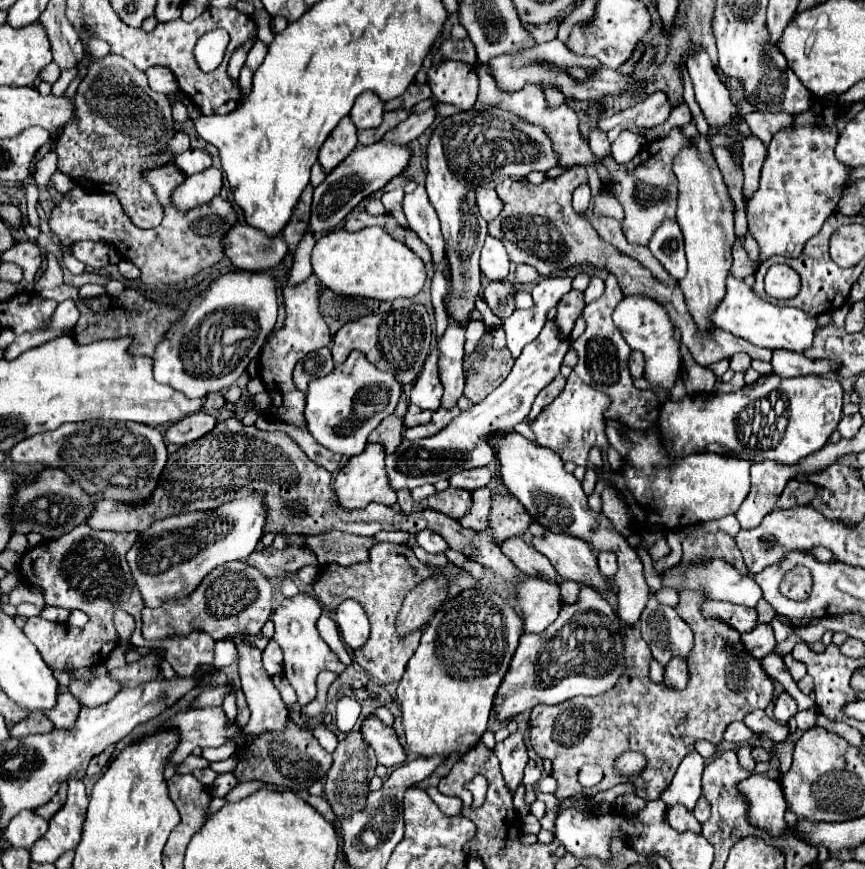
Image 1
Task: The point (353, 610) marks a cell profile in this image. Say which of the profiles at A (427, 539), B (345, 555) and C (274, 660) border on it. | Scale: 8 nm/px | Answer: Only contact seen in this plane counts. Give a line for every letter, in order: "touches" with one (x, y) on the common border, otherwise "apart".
A: apart
B: apart
C: apart

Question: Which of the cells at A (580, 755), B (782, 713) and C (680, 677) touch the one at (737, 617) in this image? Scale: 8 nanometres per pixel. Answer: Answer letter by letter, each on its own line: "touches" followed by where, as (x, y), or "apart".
A: touches (718, 617)
B: apart
C: apart

